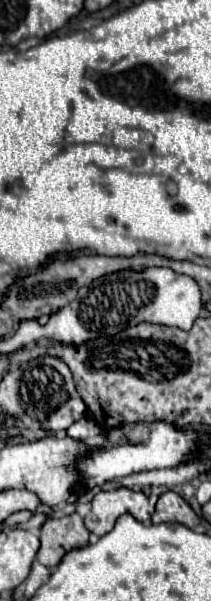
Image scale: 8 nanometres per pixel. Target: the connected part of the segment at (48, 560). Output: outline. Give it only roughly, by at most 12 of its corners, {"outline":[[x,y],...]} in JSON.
{"outline":[[79,513],[41,529],[37,559],[57,567],[67,551],[85,547],[89,531]]}

